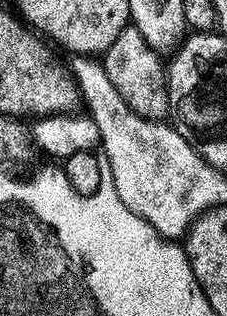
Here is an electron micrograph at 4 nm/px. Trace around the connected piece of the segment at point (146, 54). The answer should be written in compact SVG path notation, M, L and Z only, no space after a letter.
M130 24L123 28L123 32L119 32L119 36L115 36L115 44L111 44L111 48L105 50L103 65L107 80L115 84L115 92L123 96L125 103L136 114L150 120L161 120L170 113L169 84L162 55L156 54L151 44L143 40L139 28Z

